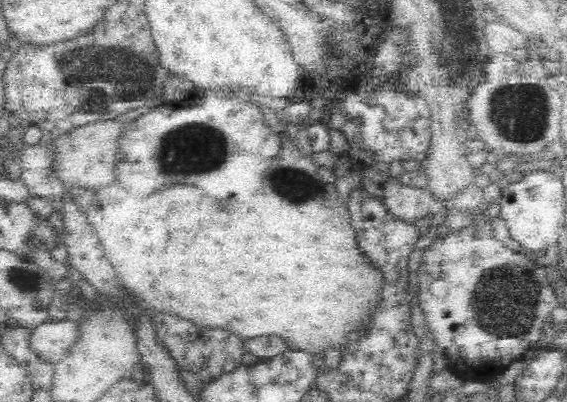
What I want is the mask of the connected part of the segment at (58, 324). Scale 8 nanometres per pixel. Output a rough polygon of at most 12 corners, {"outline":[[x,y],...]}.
{"outline":[[58,314],[31,331],[30,348],[52,365],[81,337]]}

